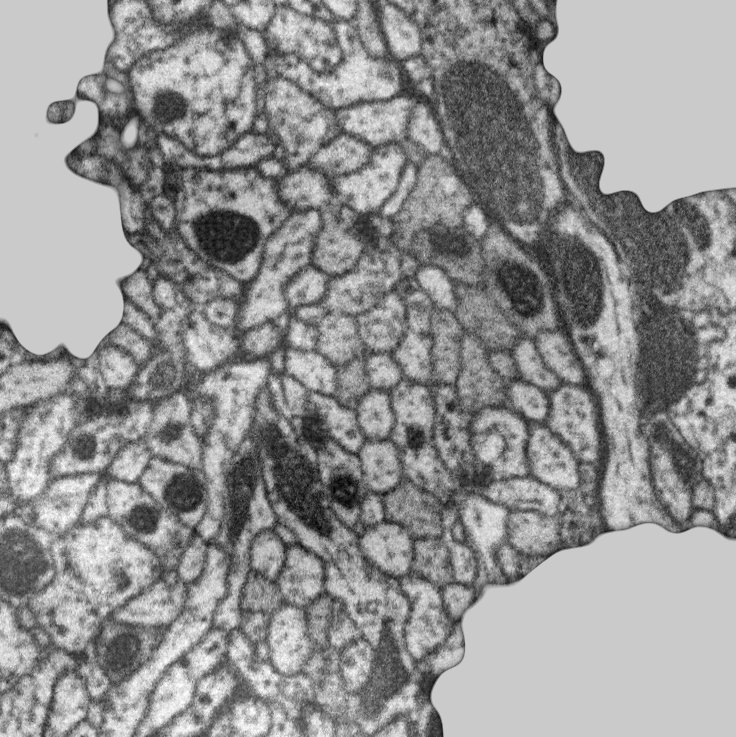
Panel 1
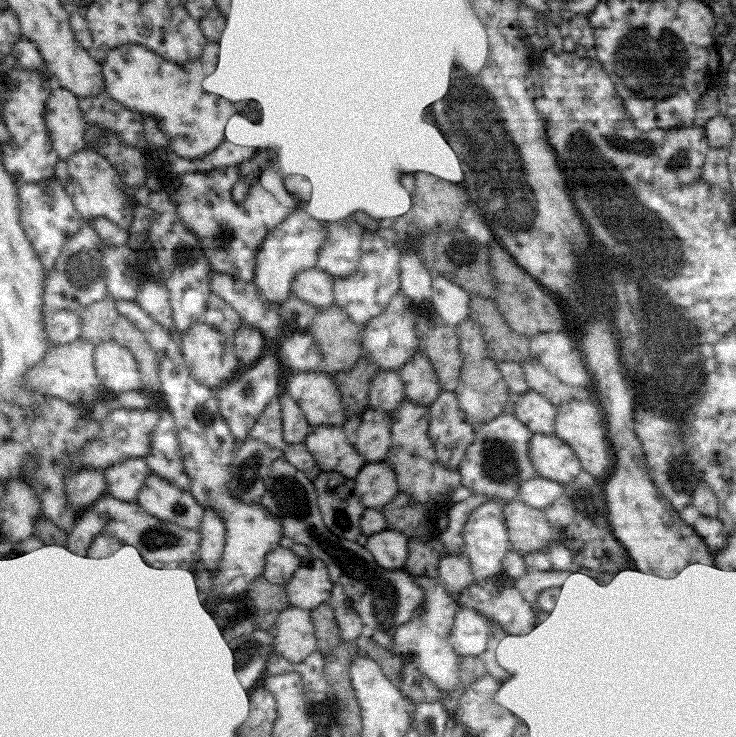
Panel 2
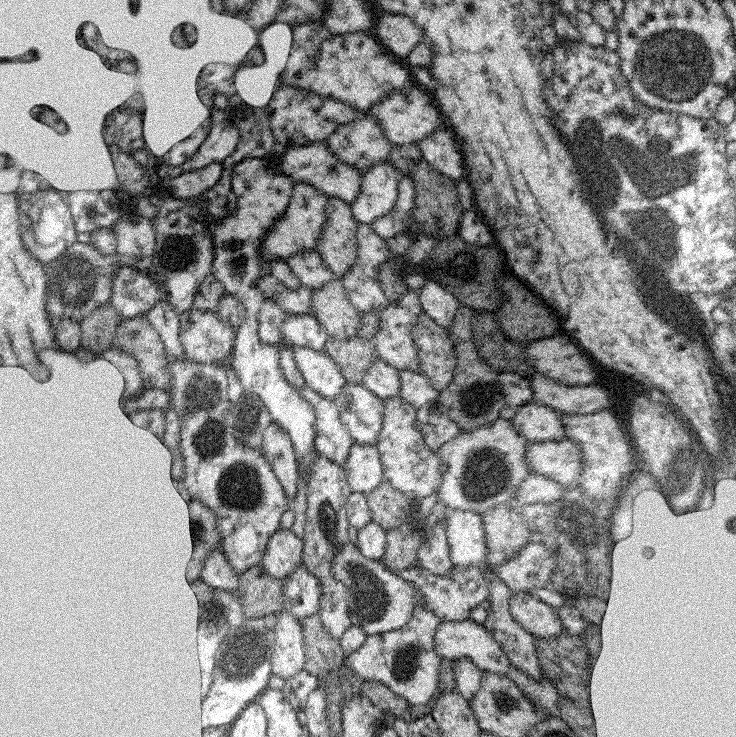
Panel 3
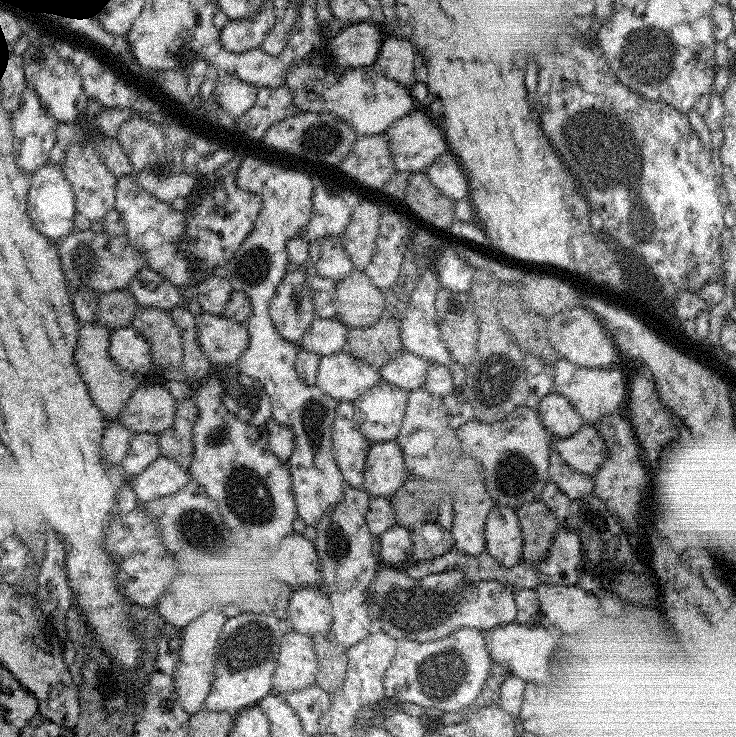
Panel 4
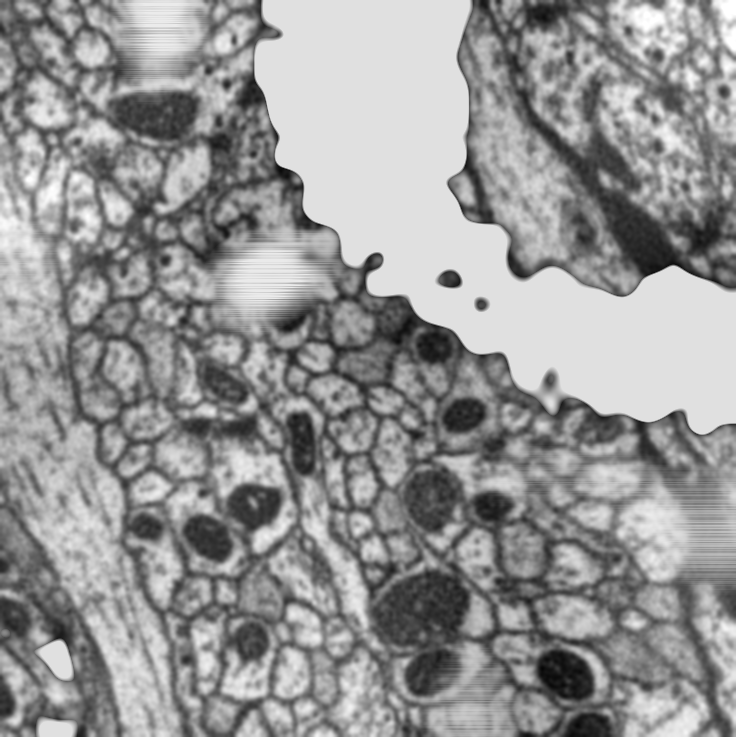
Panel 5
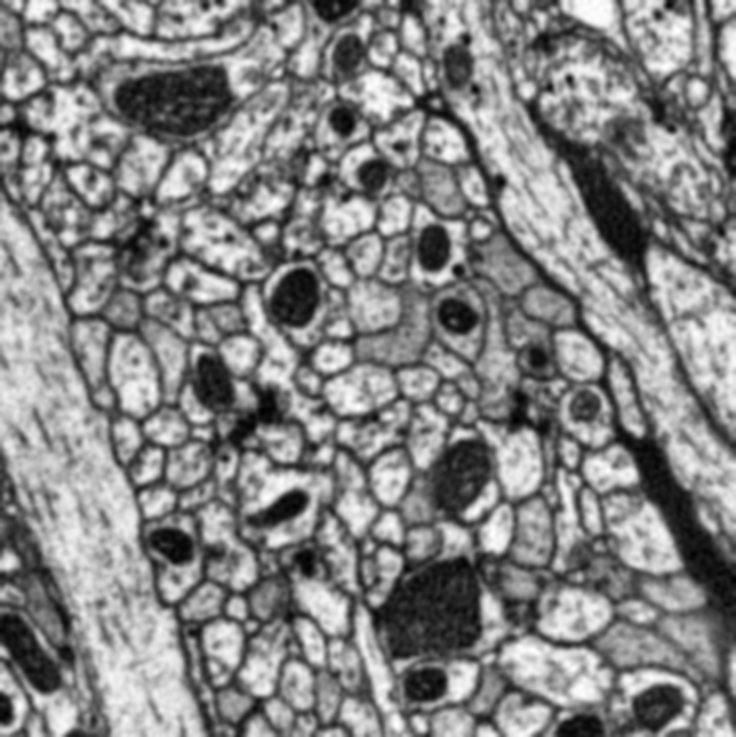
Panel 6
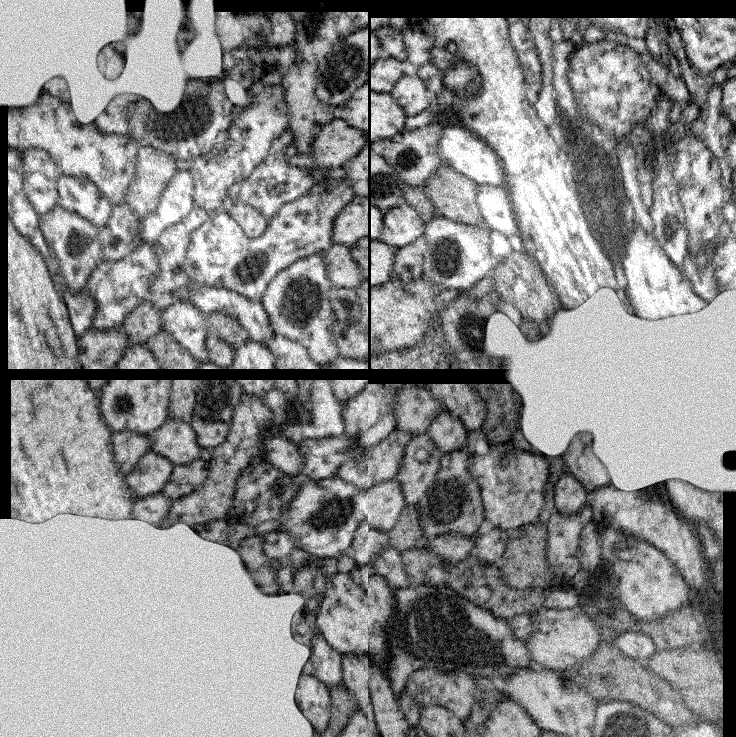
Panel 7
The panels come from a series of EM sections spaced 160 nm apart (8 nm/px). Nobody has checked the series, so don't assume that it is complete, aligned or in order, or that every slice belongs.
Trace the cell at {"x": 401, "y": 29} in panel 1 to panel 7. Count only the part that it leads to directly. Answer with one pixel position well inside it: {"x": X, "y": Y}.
{"x": 410, "y": 91}

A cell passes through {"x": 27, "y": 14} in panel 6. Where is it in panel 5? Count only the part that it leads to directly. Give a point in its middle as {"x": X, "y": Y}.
{"x": 63, "y": 13}

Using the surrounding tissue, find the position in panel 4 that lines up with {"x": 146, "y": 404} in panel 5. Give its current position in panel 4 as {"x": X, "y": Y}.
{"x": 155, "y": 391}

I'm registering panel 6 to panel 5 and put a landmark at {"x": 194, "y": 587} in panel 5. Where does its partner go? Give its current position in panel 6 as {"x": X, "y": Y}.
{"x": 199, "y": 594}

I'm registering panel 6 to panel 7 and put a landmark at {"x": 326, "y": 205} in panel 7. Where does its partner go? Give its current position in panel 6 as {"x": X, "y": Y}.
{"x": 327, "y": 198}

